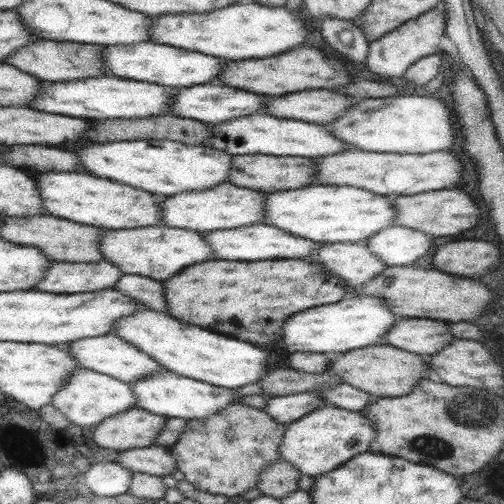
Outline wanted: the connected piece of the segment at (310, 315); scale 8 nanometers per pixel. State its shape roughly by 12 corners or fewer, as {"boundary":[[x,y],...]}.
{"boundary":[[374,296],[291,314],[277,346],[337,356],[382,342],[401,317]]}

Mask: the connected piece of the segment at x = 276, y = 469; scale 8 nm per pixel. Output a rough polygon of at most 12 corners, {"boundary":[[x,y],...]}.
{"boundary":[[282,459],[257,475],[257,490],[283,498],[297,491],[301,472]]}

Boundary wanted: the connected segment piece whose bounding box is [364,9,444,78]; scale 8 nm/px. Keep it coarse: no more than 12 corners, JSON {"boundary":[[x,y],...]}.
{"boundary":[[430,9],[368,44],[365,68],[401,78],[439,51],[443,9]]}

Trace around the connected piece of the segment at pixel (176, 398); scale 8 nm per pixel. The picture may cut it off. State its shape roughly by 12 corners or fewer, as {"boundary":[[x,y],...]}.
{"boundary":[[163,369],[130,384],[136,407],[201,419],[237,403],[233,390]]}

